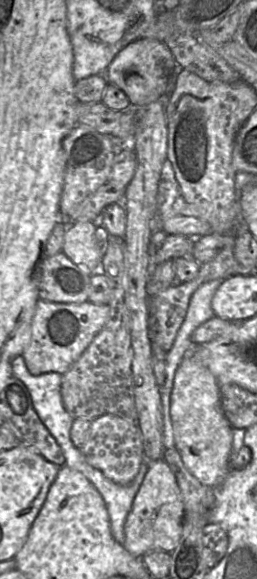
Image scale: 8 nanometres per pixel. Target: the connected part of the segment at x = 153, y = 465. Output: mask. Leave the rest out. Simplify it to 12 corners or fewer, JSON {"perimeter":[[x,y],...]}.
{"perimeter":[[164,459],[151,461],[125,522],[139,558],[171,553],[182,493]]}

